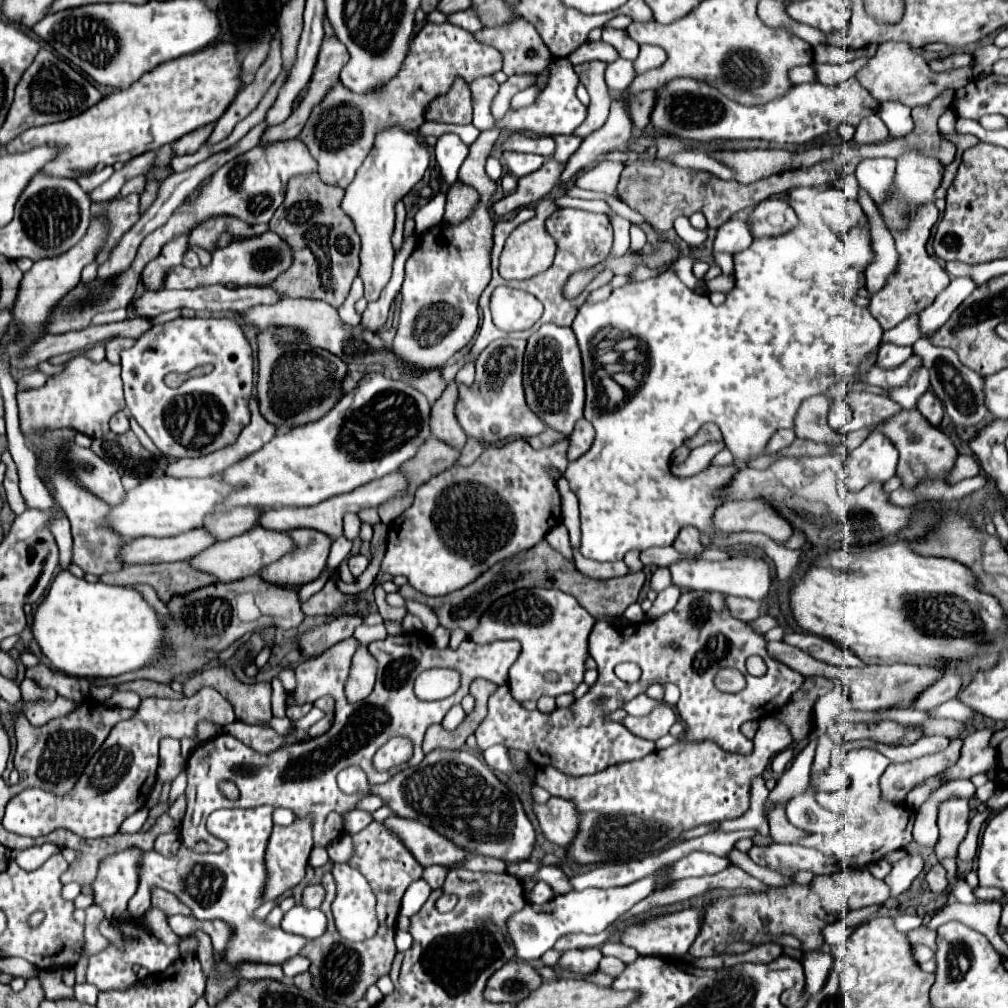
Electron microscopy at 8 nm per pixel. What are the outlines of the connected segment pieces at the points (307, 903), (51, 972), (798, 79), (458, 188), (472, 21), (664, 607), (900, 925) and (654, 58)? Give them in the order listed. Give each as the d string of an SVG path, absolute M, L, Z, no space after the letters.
M307 885L303 889L303 897L301 897L301 905L307 907L307 909L315 909L321 905L321 899L323 899L323 893L313 893L313 887L319 887L319 885Z
M41 969L37 977L45 991L45 999L73 997L73 989L61 981L61 969Z
M813 65L795 67L795 69L791 69L789 77L791 77L793 85L799 85L799 83L809 83L809 81L817 81L817 75L815 75L815 69L813 69Z
M455 181L449 185L443 221L457 224L471 215L479 201L479 194L469 185Z
M471 9L457 11L457 13L449 15L447 21L453 23L453 25L459 25L459 27L463 27L463 29L467 29L469 33L475 33L477 29L481 29L481 21L479 21L479 17L477 17Z
M677 585L667 587L665 591L661 591L661 593L657 595L657 599L653 601L653 605L651 605L651 609L647 611L647 615L649 615L651 619L657 619L657 617L669 613L669 611L677 605L679 595L681 595L681 589L679 589Z
M895 913L895 915L891 915L891 919L895 923L895 929L901 933L907 933L923 923L923 919L919 915L909 915L909 913Z
M641 45L639 57L635 59L635 71L643 73L647 69L661 67L665 63L665 57L667 57L667 53L661 47L657 47L657 45Z

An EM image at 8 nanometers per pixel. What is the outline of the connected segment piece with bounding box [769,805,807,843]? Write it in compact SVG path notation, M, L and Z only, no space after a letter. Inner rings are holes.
M778 805L769 815L769 827L771 827L773 843L797 843L799 839L803 839L807 835L803 829L795 827L787 821L785 807L786 805Z

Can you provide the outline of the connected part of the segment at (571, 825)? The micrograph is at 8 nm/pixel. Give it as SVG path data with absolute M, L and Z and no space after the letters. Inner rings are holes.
M549 797L547 803L533 803L533 811L539 819L543 835L561 847L569 847L579 829L575 805L559 797Z

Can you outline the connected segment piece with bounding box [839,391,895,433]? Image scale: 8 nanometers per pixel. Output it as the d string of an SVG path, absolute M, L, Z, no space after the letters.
M849 391L847 393L847 403L853 407L853 421L839 429L841 433L851 433L861 427L879 423L881 419L887 419L891 413L895 415L895 403L889 401L887 397L867 393L867 391Z

